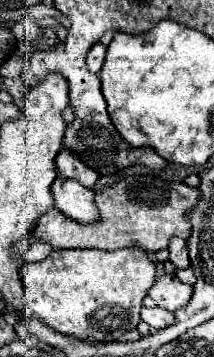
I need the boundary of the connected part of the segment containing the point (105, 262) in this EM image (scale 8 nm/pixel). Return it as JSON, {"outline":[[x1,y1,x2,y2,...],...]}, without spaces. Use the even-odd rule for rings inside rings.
{"outline":[[139,247,133,249,57,249,39,263,25,263,21,267,21,280,25,285,25,303,33,315,51,329,83,339,119,341,139,325,139,311,143,297,155,281,155,263]]}

